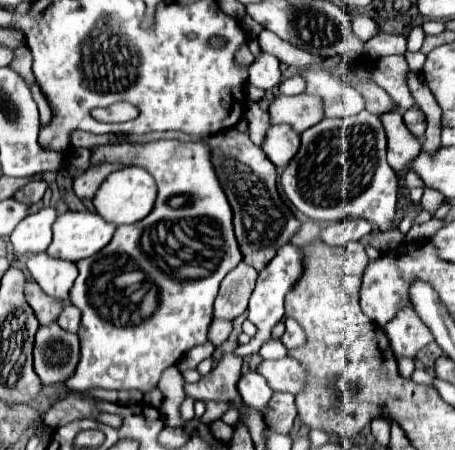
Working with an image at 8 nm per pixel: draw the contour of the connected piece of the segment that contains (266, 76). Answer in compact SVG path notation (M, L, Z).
M262 52L260 58L254 60L250 68L250 84L260 90L272 90L280 84L280 62L276 56Z

